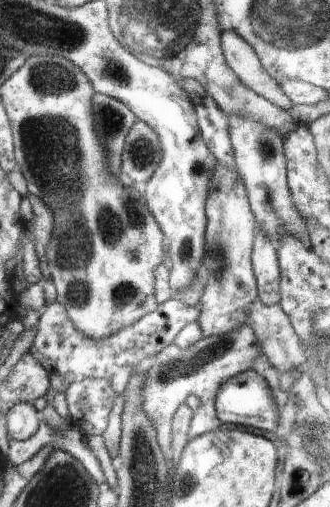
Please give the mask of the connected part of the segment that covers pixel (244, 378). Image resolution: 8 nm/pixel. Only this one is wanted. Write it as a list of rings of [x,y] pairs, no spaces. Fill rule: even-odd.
[[[253,368],[235,375],[222,385],[216,395],[214,408],[221,423],[236,423],[276,433],[280,421],[280,411],[275,403],[272,389]]]

